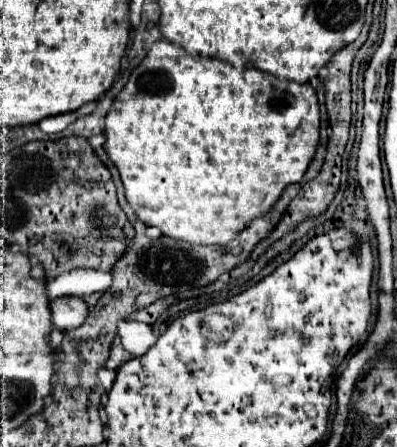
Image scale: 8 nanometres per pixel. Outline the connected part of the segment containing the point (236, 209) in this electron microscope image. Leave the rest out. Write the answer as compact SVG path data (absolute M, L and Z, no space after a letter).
M167 39L153 43L147 57L139 63L139 67L131 73L127 85L123 91L115 97L113 109L109 111L105 119L105 135L107 135L107 155L115 163L115 167L121 173L121 181L125 185L125 195L135 213L143 223L149 227L159 227L163 235L173 239L183 239L189 243L199 245L227 245L231 239L237 237L253 219L263 217L271 211L271 207L277 203L285 187L295 185L303 179L309 163L315 157L317 145L319 145L319 101L317 93L309 83L293 83L287 79L279 79L275 75L257 71L257 69L245 69L239 71L229 63L223 63L219 59L195 59L191 53L187 53L181 47L175 47L173 43L167 43Z

